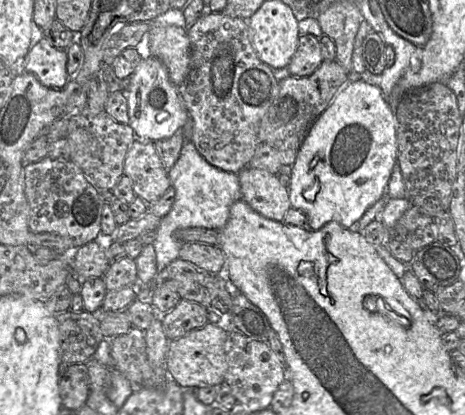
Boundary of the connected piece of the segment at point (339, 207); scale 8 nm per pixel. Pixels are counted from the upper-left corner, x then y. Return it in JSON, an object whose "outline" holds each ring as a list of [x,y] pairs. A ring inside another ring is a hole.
{"outline":[[[352,78],[337,94],[327,109],[315,121],[297,154],[295,163],[292,165],[291,181],[289,186],[291,207],[303,212],[307,216],[309,229],[311,230],[319,230],[330,221],[336,221],[345,228],[354,227],[354,225],[356,225],[371,206],[373,206],[384,195],[387,195],[387,186],[397,162],[397,121],[393,107],[384,97],[378,86],[363,80]]]}

